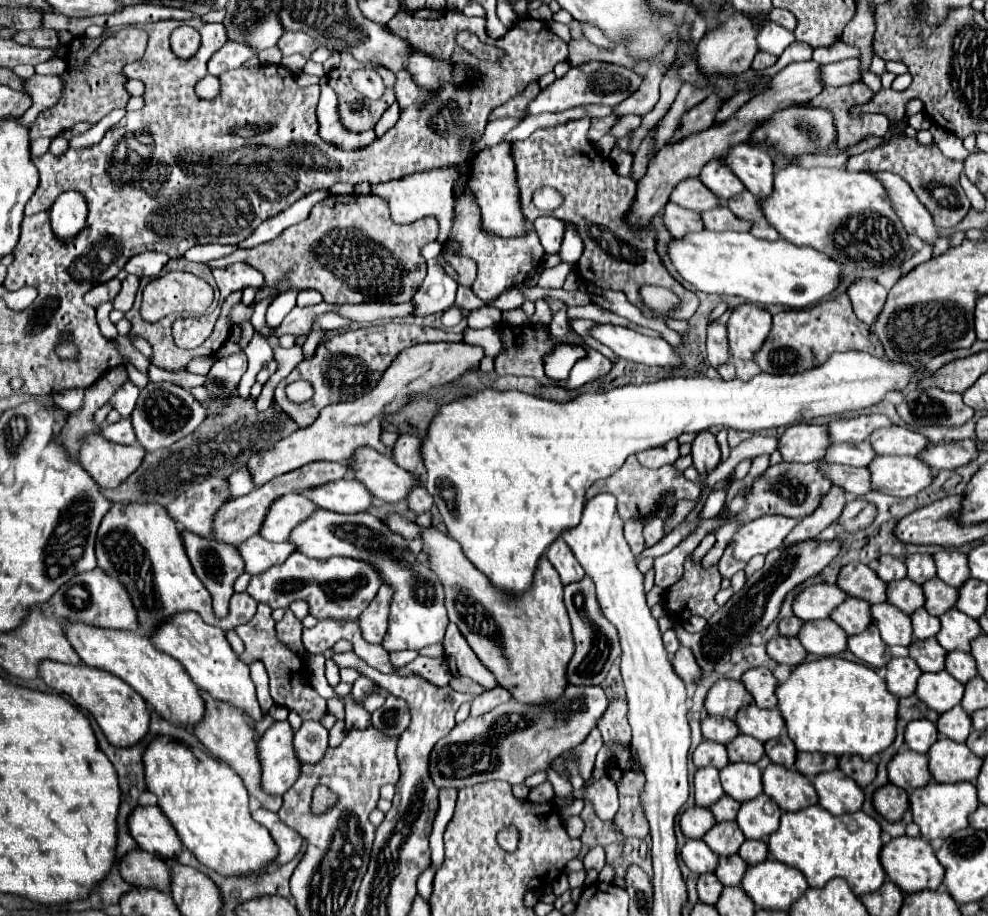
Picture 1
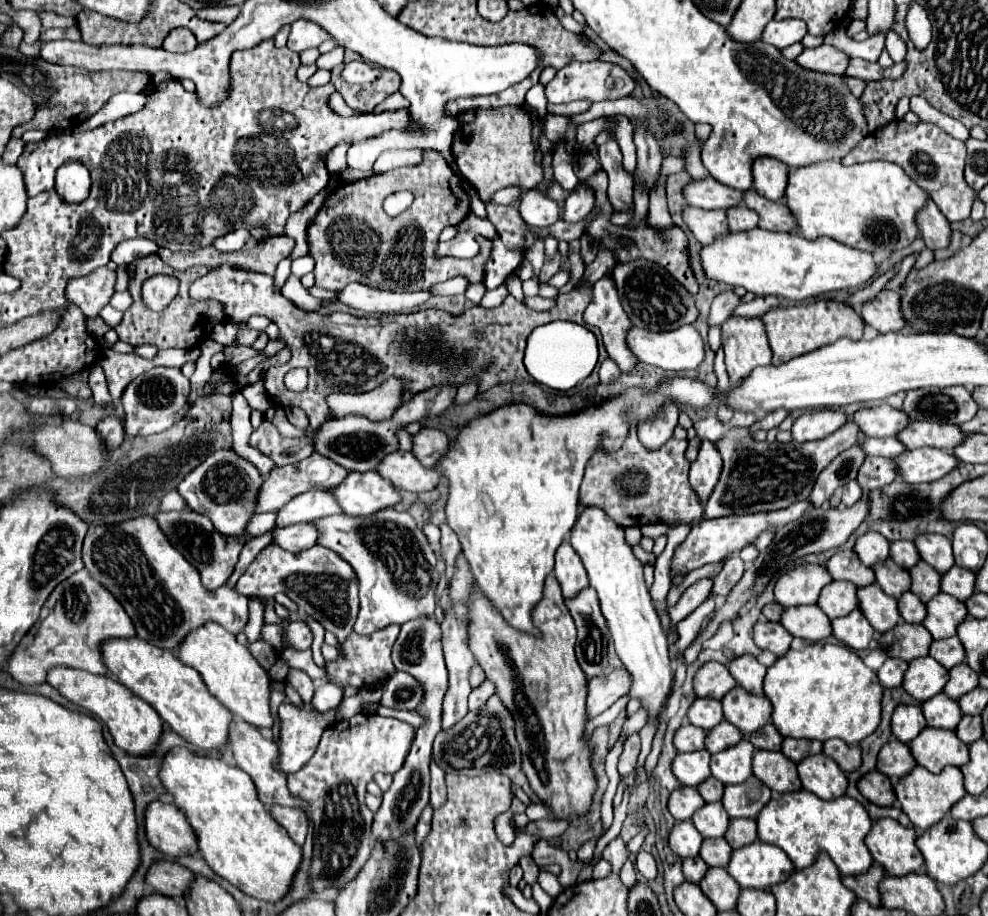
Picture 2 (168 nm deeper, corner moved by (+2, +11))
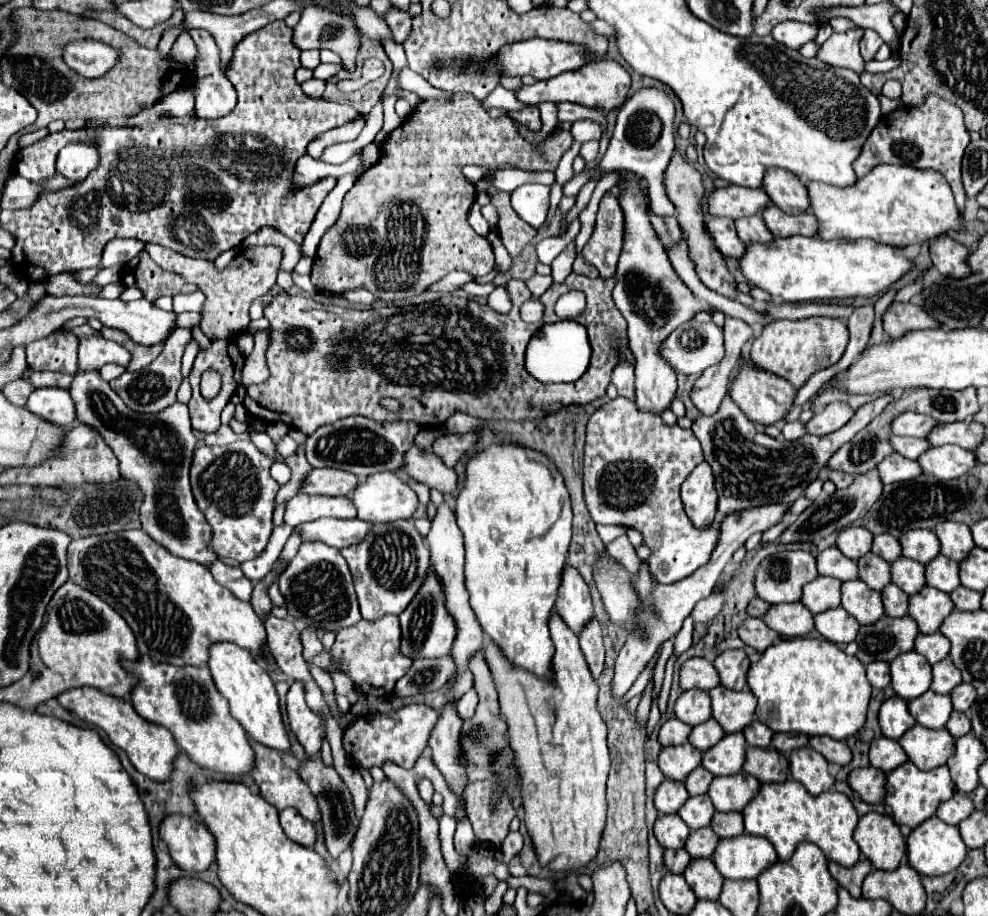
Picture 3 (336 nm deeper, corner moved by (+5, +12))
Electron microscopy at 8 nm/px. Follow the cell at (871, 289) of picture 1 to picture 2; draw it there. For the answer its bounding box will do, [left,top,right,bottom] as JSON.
[859,290,905,332]

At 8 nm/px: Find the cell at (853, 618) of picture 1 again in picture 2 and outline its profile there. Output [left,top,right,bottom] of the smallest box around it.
[817,582,857,620]

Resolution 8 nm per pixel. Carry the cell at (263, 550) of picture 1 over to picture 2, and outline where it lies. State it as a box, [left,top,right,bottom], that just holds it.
[273,524,315,552]

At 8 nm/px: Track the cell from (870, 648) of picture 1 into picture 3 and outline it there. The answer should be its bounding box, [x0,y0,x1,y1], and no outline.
[814,607,858,643]

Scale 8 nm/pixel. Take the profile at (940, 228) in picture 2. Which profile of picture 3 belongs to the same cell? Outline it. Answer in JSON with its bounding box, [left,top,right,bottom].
[930,237,970,279]

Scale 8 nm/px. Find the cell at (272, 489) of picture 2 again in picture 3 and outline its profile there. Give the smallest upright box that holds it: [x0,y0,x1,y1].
[300,469,360,495]

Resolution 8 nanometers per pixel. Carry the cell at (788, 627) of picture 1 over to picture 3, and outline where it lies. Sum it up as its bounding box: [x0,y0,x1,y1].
[746,597,768,617]

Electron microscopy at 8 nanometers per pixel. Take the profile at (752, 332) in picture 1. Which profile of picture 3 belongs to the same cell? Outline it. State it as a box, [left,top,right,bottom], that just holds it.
[730,361,798,433]

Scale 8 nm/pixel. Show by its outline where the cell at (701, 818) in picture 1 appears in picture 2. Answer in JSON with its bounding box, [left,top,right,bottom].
[669,786,705,822]

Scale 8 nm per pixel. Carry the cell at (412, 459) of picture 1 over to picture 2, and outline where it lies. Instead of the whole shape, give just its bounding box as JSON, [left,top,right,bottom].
[413,428,447,468]

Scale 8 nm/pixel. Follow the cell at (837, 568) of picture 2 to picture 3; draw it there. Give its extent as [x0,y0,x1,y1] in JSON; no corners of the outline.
[816,547,858,581]

